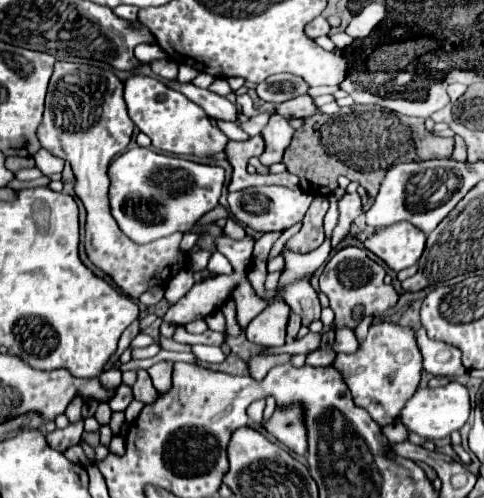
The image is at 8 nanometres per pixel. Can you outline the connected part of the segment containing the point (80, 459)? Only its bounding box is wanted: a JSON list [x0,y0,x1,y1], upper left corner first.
[64,446,88,466]

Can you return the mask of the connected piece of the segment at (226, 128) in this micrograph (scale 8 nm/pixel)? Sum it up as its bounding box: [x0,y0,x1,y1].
[218,122,250,142]

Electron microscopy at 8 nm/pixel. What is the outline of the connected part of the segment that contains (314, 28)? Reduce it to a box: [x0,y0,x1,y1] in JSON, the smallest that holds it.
[306,16,330,38]

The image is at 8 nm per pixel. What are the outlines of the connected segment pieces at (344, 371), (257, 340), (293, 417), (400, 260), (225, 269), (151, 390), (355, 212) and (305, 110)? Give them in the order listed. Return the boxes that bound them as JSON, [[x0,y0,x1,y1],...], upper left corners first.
[[332,320,422,426],[246,300,290,346],[262,404,308,456],[364,222,426,272],[208,252,234,274],[132,370,158,404],[332,192,364,246],[276,96,316,118]]

